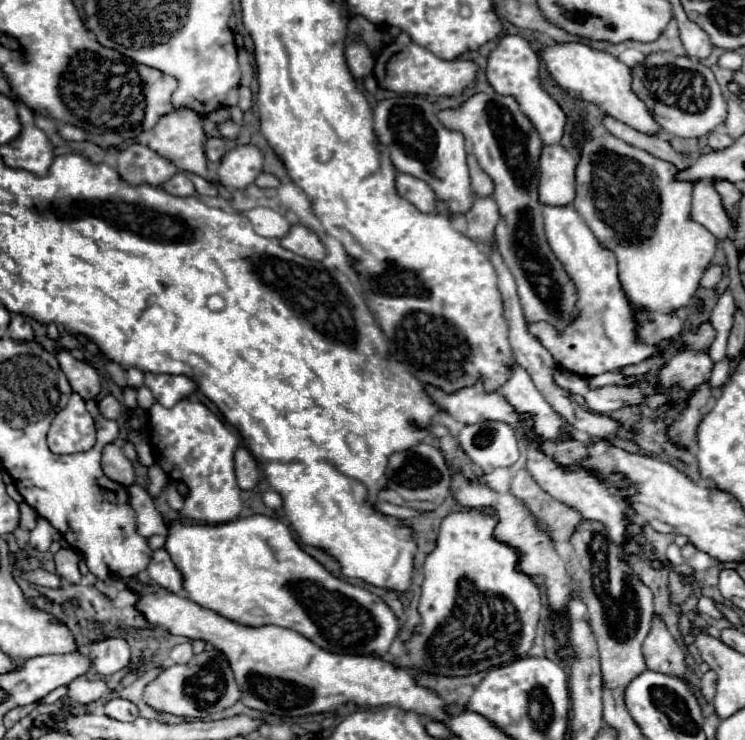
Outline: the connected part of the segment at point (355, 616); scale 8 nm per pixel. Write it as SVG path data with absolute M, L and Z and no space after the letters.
M249 516L225 524L171 522L165 550L171 554L173 562L185 578L185 590L189 598L199 606L205 606L241 626L259 628L275 624L299 632L319 648L333 654L377 654L379 658L389 656L389 646L399 632L399 618L379 596L357 584L335 578L329 570L325 570L321 562L301 550L291 530L275 518Z

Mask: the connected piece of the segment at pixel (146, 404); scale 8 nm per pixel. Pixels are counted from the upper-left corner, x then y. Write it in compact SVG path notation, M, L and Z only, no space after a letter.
M141 386L139 390L137 390L137 404L143 408L143 412L147 414L147 410L153 406L153 394L151 394L151 390L149 388L145 388L145 386Z

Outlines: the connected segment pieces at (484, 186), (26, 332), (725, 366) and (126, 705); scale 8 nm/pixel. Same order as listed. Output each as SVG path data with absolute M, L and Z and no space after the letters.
M473 154L467 156L467 162L469 162L469 172L471 172L471 180L473 180L473 190L477 196L485 198L485 196L491 196L493 194L493 180L479 168L477 160L473 158Z
M15 314L9 324L9 336L13 340L33 340L33 330L31 330L29 320L21 314Z
M725 358L725 360L721 360L721 362L715 364L713 374L711 374L711 380L709 380L709 386L713 390L717 390L717 388L721 388L727 382L727 378L729 378L729 360Z
M115 698L105 706L105 714L113 720L119 720L119 722L133 722L133 718L139 716L139 710L133 702Z

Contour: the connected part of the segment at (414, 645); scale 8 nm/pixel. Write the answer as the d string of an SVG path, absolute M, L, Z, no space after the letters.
M459 510L441 522L437 548L425 558L423 564L425 580L417 606L421 622L413 628L411 638L401 644L403 654L393 658L395 668L405 668L413 676L469 676L509 664L529 652L541 616L541 594L529 576L515 570L517 554L493 538L495 524L497 520L485 510Z

